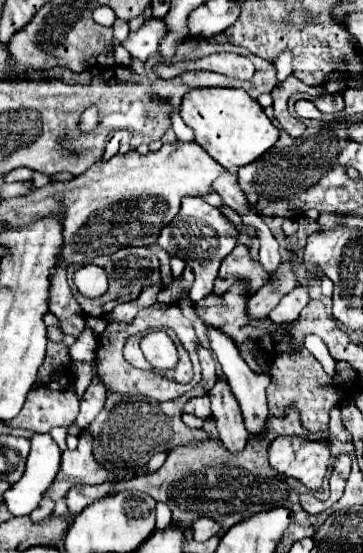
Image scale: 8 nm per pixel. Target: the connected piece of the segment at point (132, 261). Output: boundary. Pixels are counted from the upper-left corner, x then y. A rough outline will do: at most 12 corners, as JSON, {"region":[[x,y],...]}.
{"region":[[148,247],[94,257],[110,289],[78,299],[86,315],[106,303],[136,299],[144,285],[160,285],[160,261]]}

